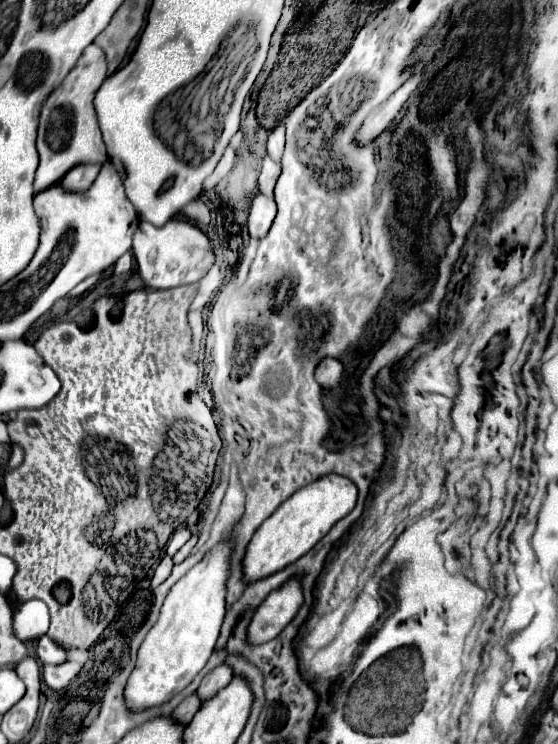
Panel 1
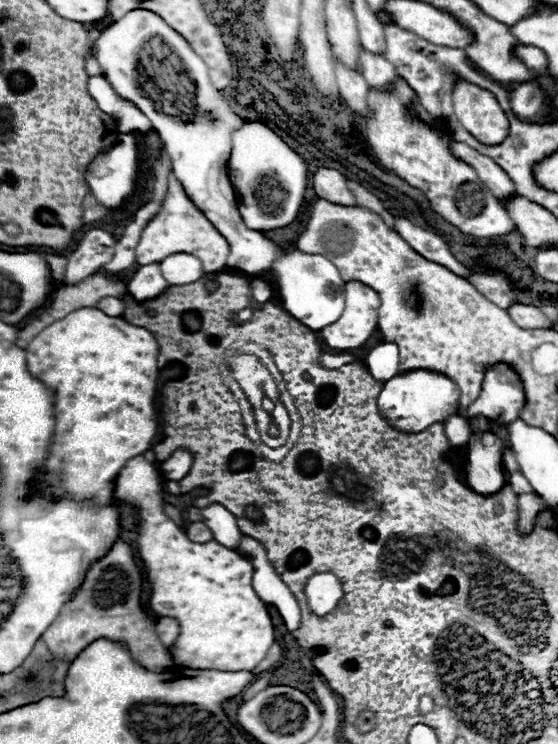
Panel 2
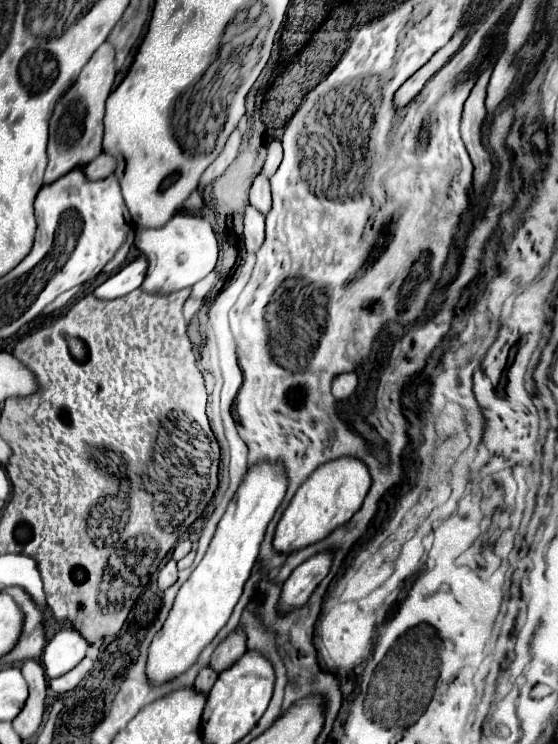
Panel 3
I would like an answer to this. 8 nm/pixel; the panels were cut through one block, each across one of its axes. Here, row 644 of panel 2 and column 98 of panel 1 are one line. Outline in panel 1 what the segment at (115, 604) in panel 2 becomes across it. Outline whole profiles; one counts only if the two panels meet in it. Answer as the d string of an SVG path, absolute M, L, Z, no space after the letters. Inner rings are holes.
M90 44L78 58L76 66L62 80L62 84L42 102L36 138L36 148L40 156L34 180L36 194L58 184L62 176L78 164L102 164L108 160L92 104L96 88L100 88L102 80L106 80L106 56L100 46Z

